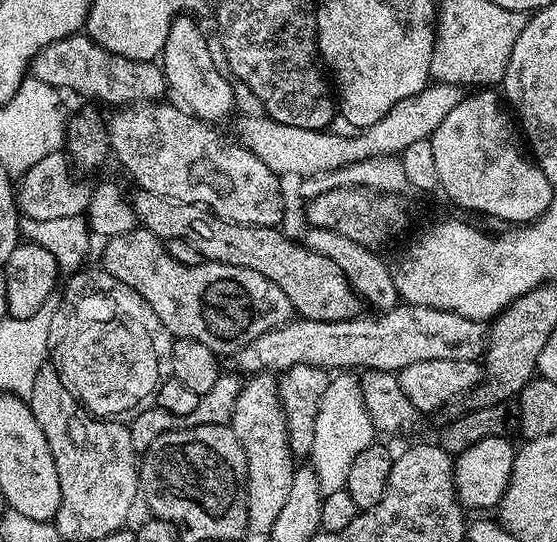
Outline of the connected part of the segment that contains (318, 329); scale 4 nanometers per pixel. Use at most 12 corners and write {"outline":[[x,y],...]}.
{"outline":[[399,304],[297,317],[234,354],[241,375],[295,365],[399,372],[476,362],[485,323]]}

